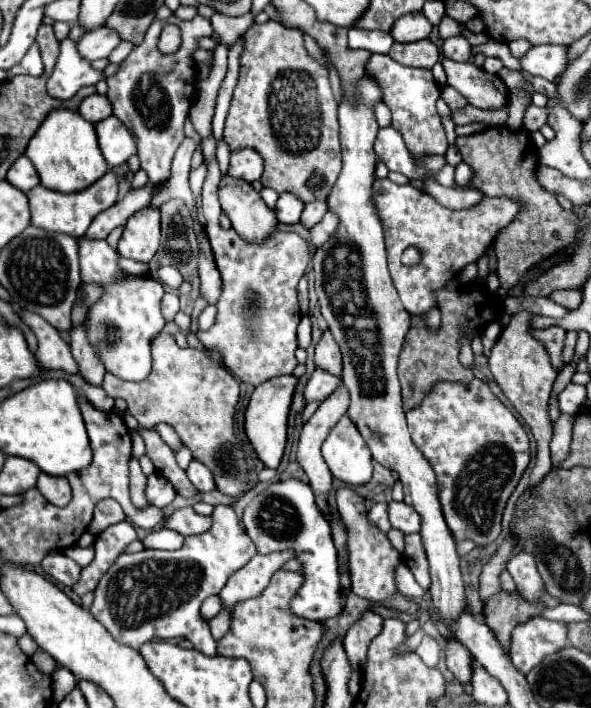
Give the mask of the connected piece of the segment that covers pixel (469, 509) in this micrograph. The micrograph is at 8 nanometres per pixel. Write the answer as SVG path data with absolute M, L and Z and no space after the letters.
M475 378L467 386L439 382L421 402L421 406L407 412L407 424L413 444L423 452L425 460L431 464L437 476L439 502L453 538L457 542L471 538L477 546L493 542L501 534L501 516L505 504L529 464L529 438L519 420L491 394L485 382Z

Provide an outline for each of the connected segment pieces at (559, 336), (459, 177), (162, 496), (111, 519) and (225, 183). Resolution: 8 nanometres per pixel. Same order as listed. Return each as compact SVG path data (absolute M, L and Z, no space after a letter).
M549 326L549 328L543 328L543 330L537 330L533 328L531 330L533 338L539 340L549 358L551 358L551 366L555 368L555 372L561 372L565 368L565 362L563 362L563 350L565 350L565 338L567 338L567 330L561 328L561 326Z
M461 162L461 164L455 168L455 182L457 182L459 186L467 186L467 182L471 182L471 178L473 178L473 168L471 168L469 164Z
M149 478L147 480L147 500L157 506L157 508L165 508L173 502L175 498L175 488L169 484L167 478Z
M101 500L95 506L92 520L88 526L88 532L92 535L99 535L105 528L109 528L115 522L125 520L125 514L121 506L115 500Z
M223 176L219 202L237 234L249 244L263 244L277 230L277 216L245 180Z

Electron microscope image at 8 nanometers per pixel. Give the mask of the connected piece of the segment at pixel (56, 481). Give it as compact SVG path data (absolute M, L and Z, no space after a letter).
M39 474L37 490L55 506L65 506L71 500L71 488L67 478L57 478L49 474Z

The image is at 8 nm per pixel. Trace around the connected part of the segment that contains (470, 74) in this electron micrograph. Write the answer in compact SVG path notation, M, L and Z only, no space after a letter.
M447 56L441 60L447 72L447 84L463 94L471 106L501 108L507 104L507 86L499 76L487 74L471 62L455 62Z

